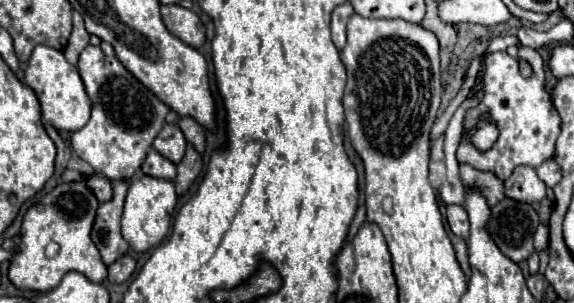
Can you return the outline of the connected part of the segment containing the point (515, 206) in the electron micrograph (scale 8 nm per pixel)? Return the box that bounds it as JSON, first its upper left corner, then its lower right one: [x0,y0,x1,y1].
[489,198,537,262]

